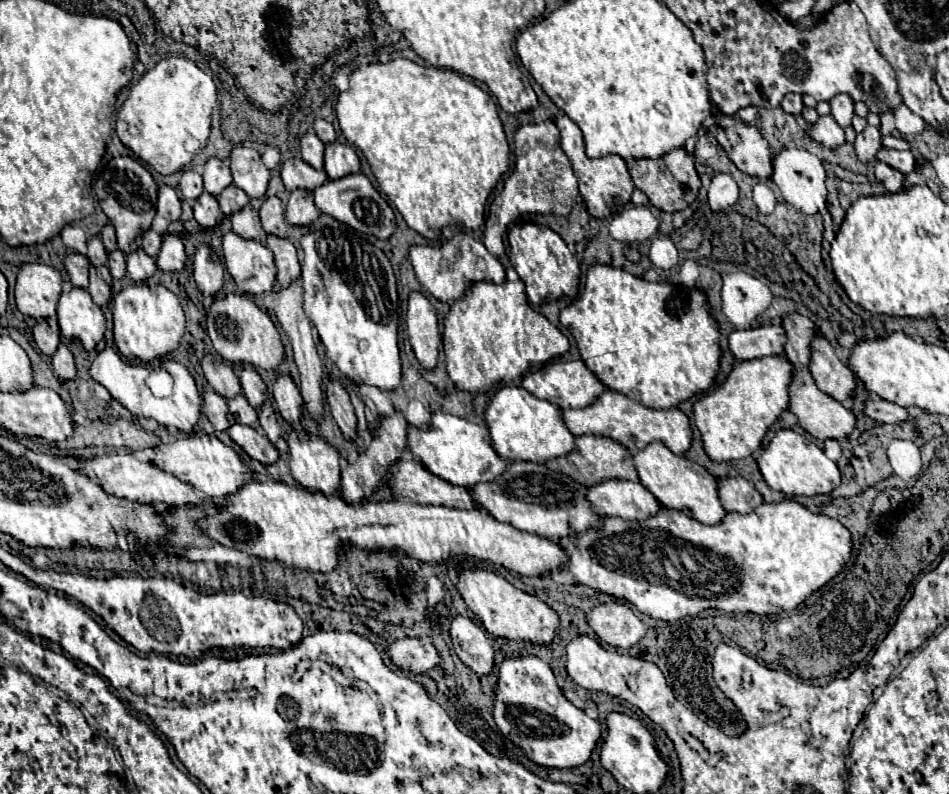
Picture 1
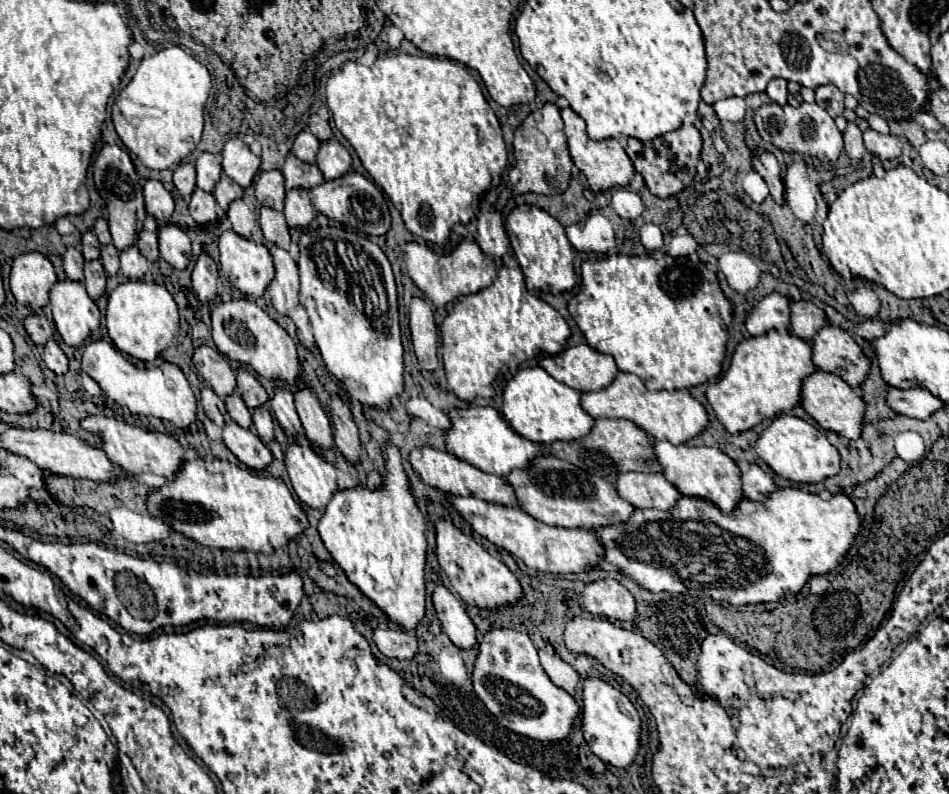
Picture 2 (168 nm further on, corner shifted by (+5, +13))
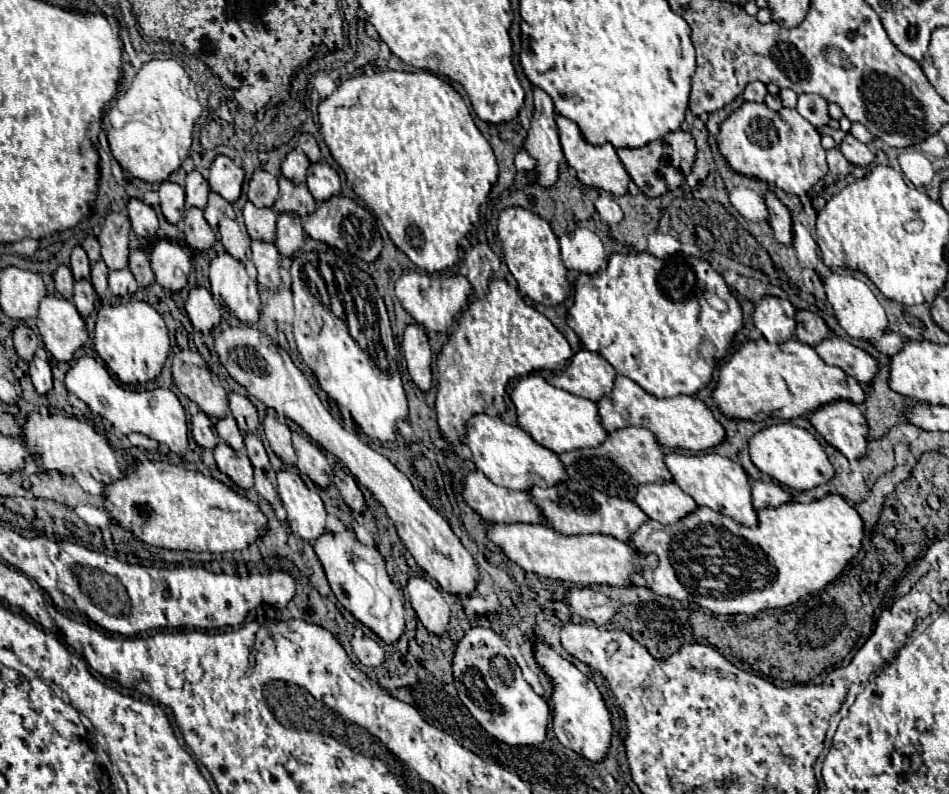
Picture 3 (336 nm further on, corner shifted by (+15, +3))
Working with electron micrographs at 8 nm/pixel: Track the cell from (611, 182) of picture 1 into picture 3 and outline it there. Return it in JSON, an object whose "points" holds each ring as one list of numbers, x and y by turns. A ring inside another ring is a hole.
{"points":[[557,115,555,121,557,121,559,139,561,139,561,147,563,147,565,159,567,159,567,163,569,163,569,167,575,169,577,179,579,179,583,185,587,185,587,187,603,189,603,191,607,191,607,193,611,193,611,195,615,195,615,197,625,195,625,193,627,193,627,183,629,183,629,173,625,171,619,155,615,153,615,147,613,147,611,143,605,143,605,145,589,145,589,143,583,139,579,127,577,127,573,121,569,121,569,119,561,117,561,115]]}

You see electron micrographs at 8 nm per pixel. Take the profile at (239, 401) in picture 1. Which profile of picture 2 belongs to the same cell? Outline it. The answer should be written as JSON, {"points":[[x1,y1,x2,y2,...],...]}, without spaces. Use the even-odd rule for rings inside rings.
{"points":[[237,391,225,399,225,407,227,407,229,417,231,417,237,425,241,425,243,429,251,429,251,427,253,427,251,413,249,413,249,409,245,407,245,403,243,403,243,399,241,399,241,395,239,395]]}

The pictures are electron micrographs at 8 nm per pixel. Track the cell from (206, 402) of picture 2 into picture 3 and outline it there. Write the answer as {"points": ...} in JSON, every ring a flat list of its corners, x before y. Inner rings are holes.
{"points":[[203,411,193,415,193,419,191,419,191,433,193,433,193,439,201,447,207,447,207,449,213,449,217,445,217,441,219,441,217,433,213,429,213,421]]}

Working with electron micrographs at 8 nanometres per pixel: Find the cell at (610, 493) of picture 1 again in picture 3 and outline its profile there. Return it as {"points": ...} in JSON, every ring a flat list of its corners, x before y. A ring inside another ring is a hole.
{"points":[[649,483,639,485,635,493,635,505,651,519,659,523,673,523,693,513,697,503,685,495,675,483]]}

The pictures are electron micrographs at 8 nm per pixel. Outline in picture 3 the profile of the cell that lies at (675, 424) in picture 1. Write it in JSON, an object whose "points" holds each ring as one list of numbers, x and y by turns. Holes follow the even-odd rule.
{"points":[[623,375,615,377,613,391,609,395,601,397,597,401,597,407,599,407,601,425,603,425,605,431,611,433,615,429,623,429,623,427,629,427,629,425,645,427,657,437,661,447,705,451,705,449,715,447,717,443,721,443,725,439,723,427,715,421,711,411,699,399,693,399,689,395,657,399,657,397,645,393,637,383,633,383,631,379,623,377]]}

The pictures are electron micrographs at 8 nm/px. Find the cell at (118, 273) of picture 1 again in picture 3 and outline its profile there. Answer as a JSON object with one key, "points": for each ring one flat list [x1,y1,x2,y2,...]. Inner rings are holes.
{"points":[[103,259,91,263,91,283,99,295,107,293,107,275,109,275,109,269]]}

